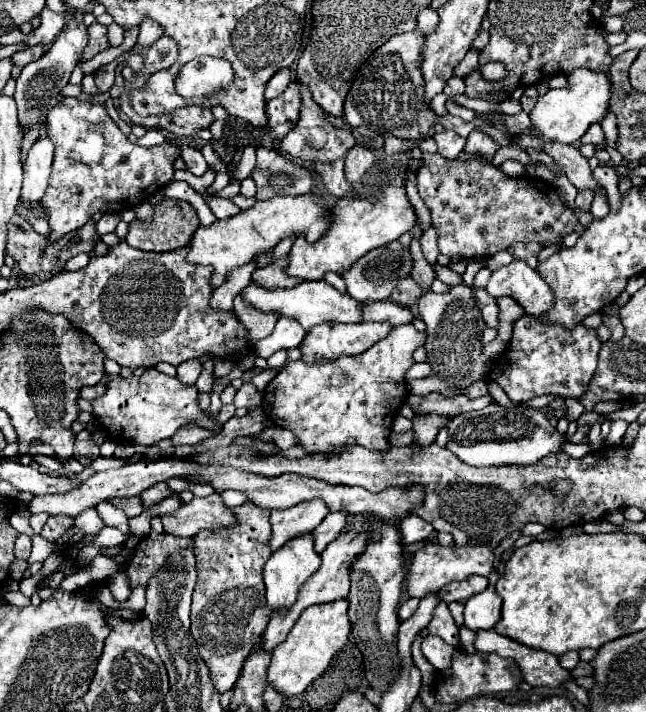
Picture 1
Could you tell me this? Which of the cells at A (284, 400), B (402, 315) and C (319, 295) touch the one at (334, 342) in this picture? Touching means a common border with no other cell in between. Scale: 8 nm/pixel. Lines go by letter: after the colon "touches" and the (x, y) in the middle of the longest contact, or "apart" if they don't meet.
A: touches (347, 355)
B: touches (380, 321)
C: touches (335, 321)

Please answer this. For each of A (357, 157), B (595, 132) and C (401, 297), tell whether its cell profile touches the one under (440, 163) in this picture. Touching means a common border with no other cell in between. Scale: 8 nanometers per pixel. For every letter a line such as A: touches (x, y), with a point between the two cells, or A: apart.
A: apart
B: apart
C: apart

